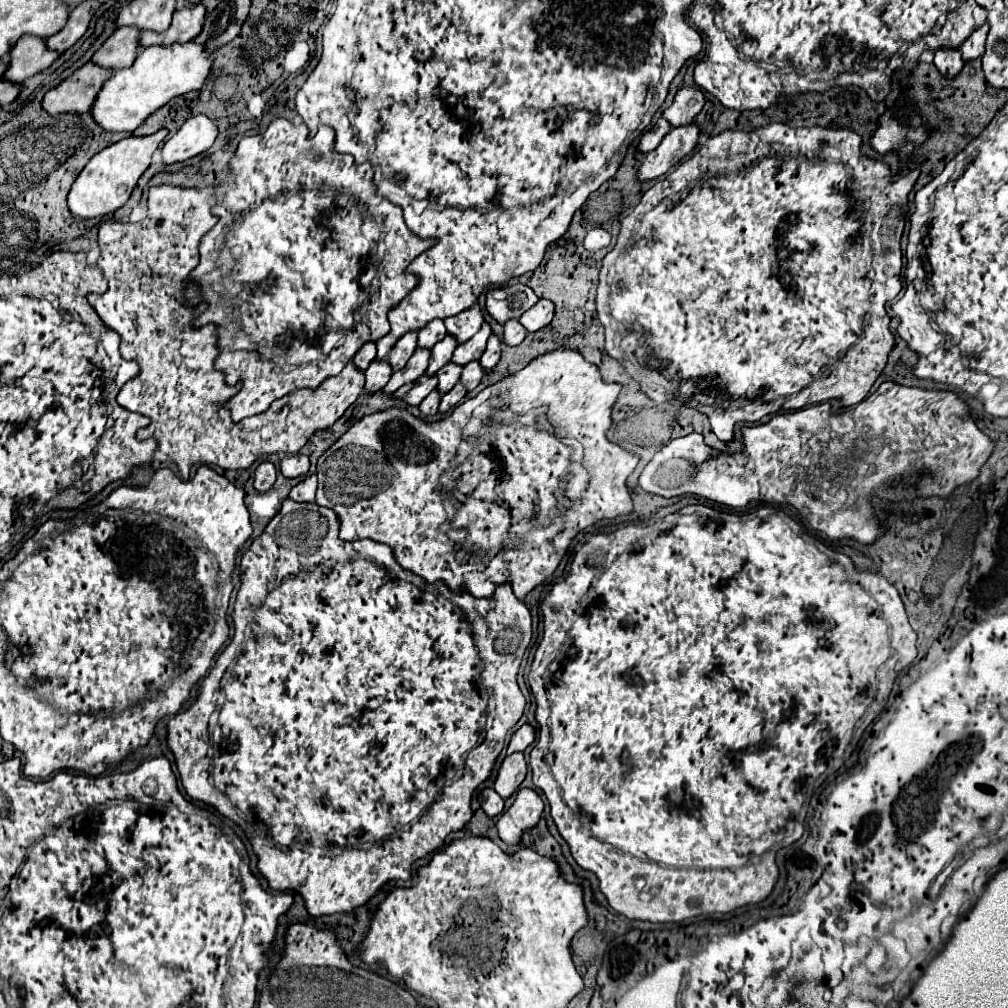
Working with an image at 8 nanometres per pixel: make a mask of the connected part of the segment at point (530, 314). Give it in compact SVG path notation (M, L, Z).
M540 299L530 311L526 311L518 321L524 325L528 333L534 333L542 327L546 327L554 317L554 305L548 299Z

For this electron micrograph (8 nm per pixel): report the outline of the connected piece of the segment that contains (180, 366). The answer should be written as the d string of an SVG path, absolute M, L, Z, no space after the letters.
M152 187L148 191L148 217L144 223L102 223L98 230L98 243L101 247L98 267L102 269L110 287L104 295L88 295L88 301L96 309L100 319L122 335L122 357L134 359L140 365L140 375L122 387L116 397L118 403L128 411L152 419L148 429L140 429L138 439L154 437L158 441L158 449L180 467L182 479L188 479L188 473L198 465L248 469L262 455L288 453L288 439L292 439L292 435L300 435L300 431L306 431L310 425L314 425L316 429L324 427L324 419L320 419L324 411L336 411L336 407L340 407L340 411L344 413L350 407L348 395L344 395L344 399L336 403L336 395L340 395L340 391L348 391L348 387L344 387L344 379L336 375L326 379L316 391L296 391L296 395L286 395L284 399L272 403L270 409L264 411L264 415L244 419L244 423L248 423L248 435L240 435L240 431L236 431L238 423L232 423L228 409L224 409L224 399L230 399L236 387L224 387L224 373L212 371L212 359L216 359L218 355L216 327L208 325L202 329L190 329L190 321L196 319L196 315L204 311L206 305L200 305L196 309L184 309L182 303L185 298L182 283L178 279L182 277L180 271L184 271L184 281L188 271L198 265L198 243L218 221L210 213L210 209L216 205L214 191L216 187Z

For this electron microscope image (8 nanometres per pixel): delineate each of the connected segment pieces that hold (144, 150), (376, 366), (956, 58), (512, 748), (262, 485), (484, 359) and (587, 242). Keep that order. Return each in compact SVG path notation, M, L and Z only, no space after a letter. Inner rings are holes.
M160 129L154 135L148 137L126 137L100 153L96 153L86 167L76 177L70 193L68 193L68 209L76 219L94 219L108 213L118 211L128 199L132 189L136 187L140 175L150 167L152 153L158 149L158 145L168 135L166 129Z
M372 361L372 365L366 369L364 375L366 375L364 393L376 393L390 381L392 369L388 367L386 361Z
M938 49L934 53L934 65L938 69L938 73L946 79L954 79L960 69L964 67L964 61L962 61L962 55L960 51L948 51L948 49Z
M524 723L518 731L514 731L512 741L508 745L508 755L516 753L516 751L524 751L532 741L534 741L534 729L528 723Z
M270 461L260 463L254 473L254 489L264 493L274 485L274 481L276 481L276 467Z
M492 335L492 337L488 339L488 345L486 345L484 355L480 357L480 365L482 365L484 371L492 369L492 367L500 361L500 347L502 347L500 337L494 337L494 335Z
M594 227L594 229L590 229L586 233L586 239L584 239L582 245L588 251L600 251L600 249L608 247L608 243L610 243L610 233L606 229L602 229L602 227Z

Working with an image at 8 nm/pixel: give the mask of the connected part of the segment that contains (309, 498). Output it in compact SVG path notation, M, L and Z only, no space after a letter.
M306 475L298 485L292 487L290 499L298 503L312 503L316 493L316 475Z

